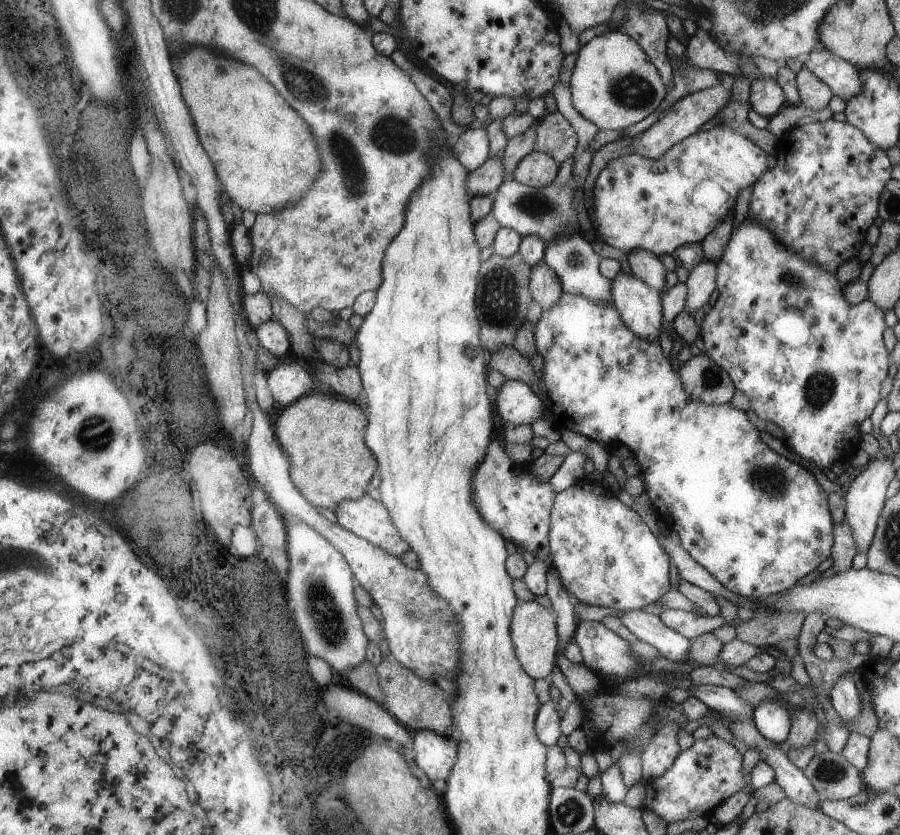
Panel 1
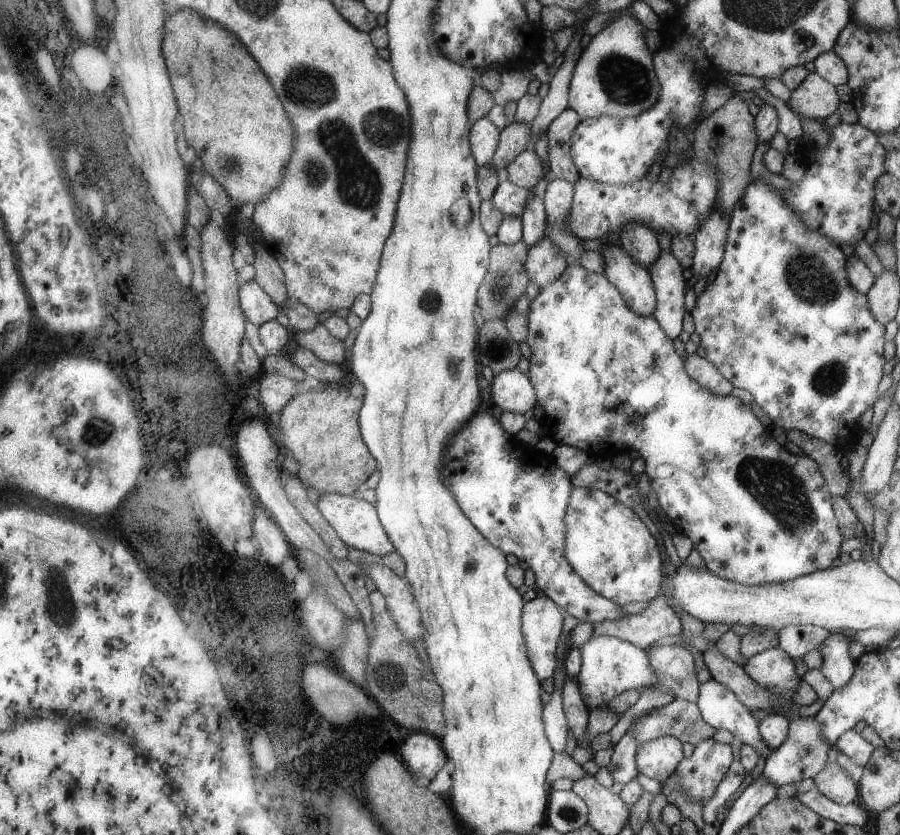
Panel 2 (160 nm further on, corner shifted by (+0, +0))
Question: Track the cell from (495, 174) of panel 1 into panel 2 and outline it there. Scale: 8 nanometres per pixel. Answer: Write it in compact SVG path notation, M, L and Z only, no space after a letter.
M511 122L501 130L500 143L494 152L490 168L496 172L502 168L506 169L514 158L527 151L528 142L530 142L530 123Z

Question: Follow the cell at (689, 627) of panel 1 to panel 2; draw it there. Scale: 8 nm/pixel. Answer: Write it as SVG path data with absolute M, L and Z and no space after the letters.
M664 596L652 600L640 614L622 616L622 620L608 620L593 626L593 636L617 637L644 649L664 636L683 634L681 619Z

